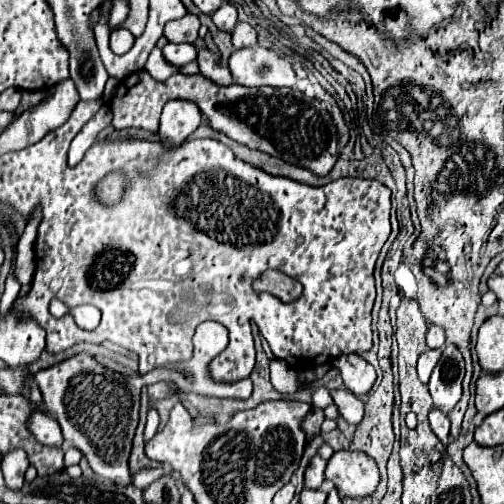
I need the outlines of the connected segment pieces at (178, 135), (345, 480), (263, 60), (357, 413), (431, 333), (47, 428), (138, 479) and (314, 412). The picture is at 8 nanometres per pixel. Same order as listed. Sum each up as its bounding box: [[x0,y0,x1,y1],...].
[[158,101,202,147],[326,451,378,497],[228,49,296,87],[330,389,364,425],[426,325,446,347],[28,411,62,447],[134,467,166,489],[302,407,324,441]]

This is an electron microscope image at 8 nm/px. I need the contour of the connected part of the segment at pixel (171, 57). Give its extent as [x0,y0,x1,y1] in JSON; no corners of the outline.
[162,43,196,67]

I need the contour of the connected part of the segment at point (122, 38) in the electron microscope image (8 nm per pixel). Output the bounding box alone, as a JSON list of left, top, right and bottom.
[110,29,134,55]

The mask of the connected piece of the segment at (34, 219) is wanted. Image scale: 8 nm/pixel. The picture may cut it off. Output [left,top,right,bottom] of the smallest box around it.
[14,207,42,283]

